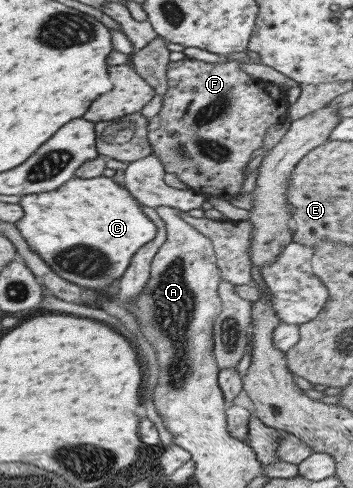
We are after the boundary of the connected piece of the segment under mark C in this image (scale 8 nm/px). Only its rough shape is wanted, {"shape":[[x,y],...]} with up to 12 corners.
{"shape":[[111,178],[21,198],[61,278],[105,290],[157,225]]}

